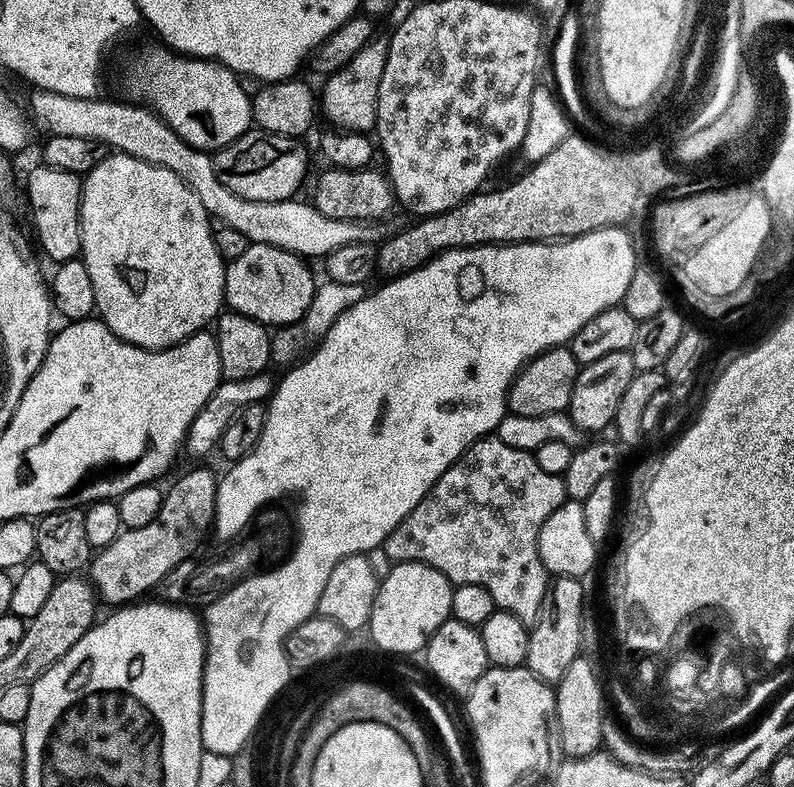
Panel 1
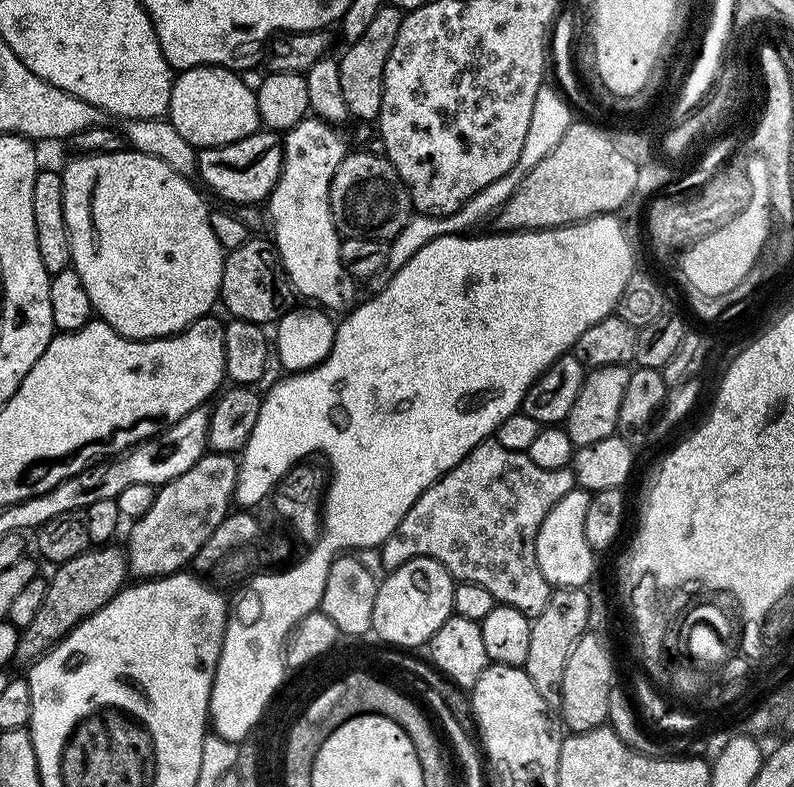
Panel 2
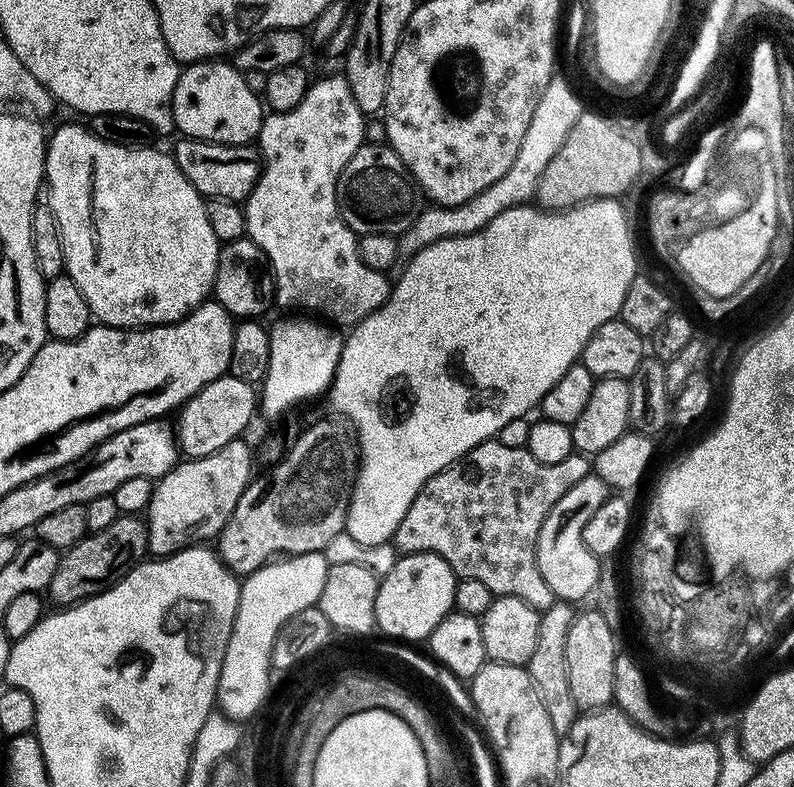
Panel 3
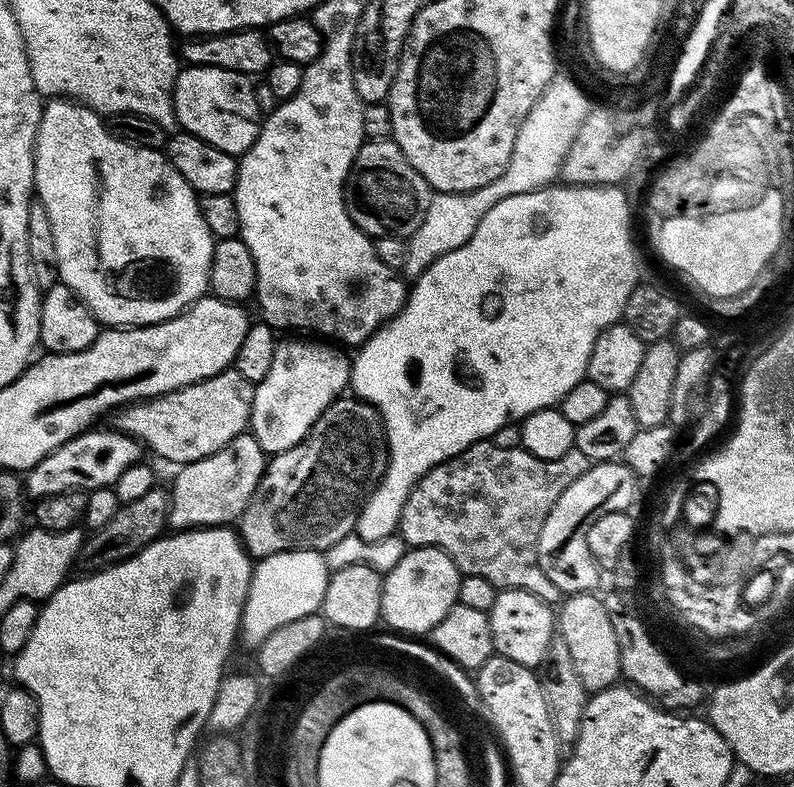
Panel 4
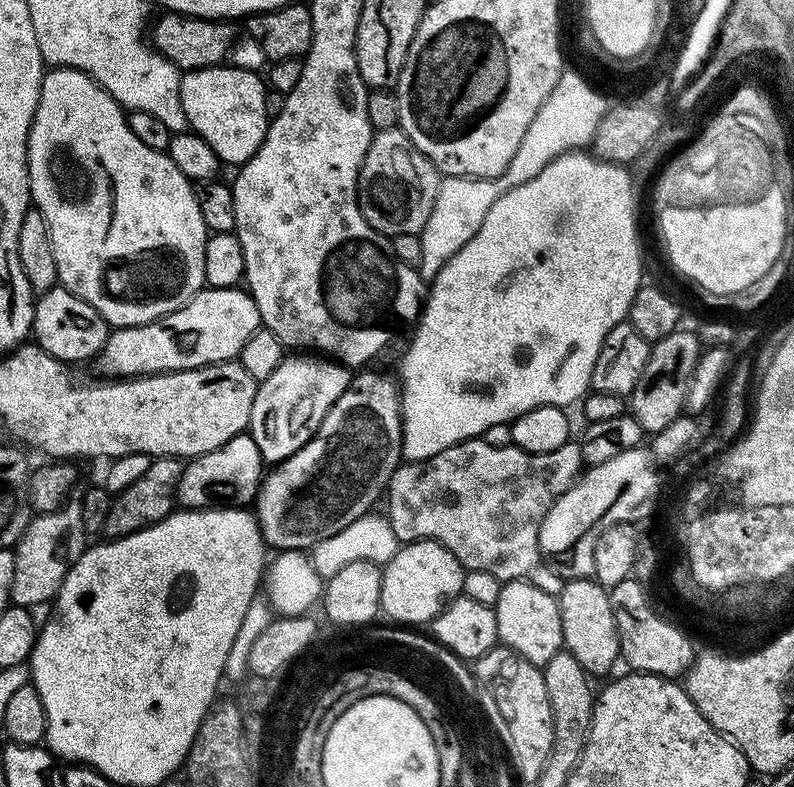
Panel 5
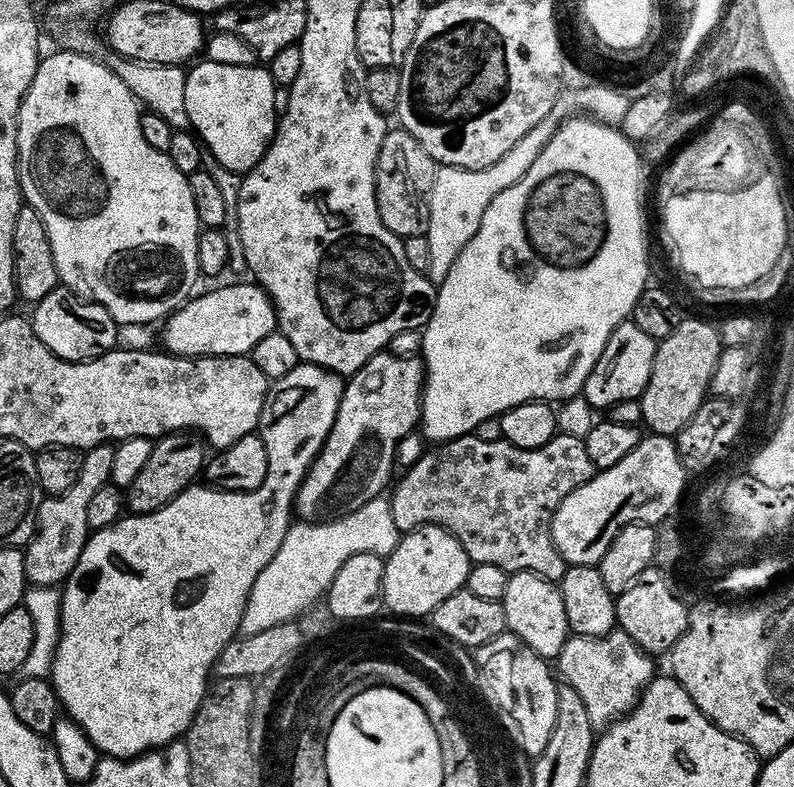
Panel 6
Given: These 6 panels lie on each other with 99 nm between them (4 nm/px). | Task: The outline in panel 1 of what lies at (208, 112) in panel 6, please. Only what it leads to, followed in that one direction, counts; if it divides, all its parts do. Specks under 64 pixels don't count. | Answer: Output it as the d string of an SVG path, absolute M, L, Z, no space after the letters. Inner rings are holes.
M167 47L144 48L128 64L124 72L124 88L131 99L143 102L152 111L160 115L185 142L203 152L215 153L234 142L244 132L253 127L252 101L249 89L244 89L241 77L225 64L217 64L215 60L202 60L195 56L181 56Z

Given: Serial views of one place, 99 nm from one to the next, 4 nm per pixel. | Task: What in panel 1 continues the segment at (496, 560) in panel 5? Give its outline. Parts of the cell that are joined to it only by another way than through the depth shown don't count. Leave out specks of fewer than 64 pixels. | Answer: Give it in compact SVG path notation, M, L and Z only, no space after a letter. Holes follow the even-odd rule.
M495 438L475 440L472 445L440 475L438 482L434 482L434 486L424 495L422 502L418 502L418 506L414 506L414 510L410 510L408 517L389 534L382 547L384 547L386 554L392 561L397 564L418 562L419 564L425 564L434 570L438 570L454 586L458 584L482 586L490 594L490 598L494 598L494 602L499 611L514 614L514 618L518 618L522 623L531 626L538 618L540 607L544 601L544 595L548 592L550 583L548 567L542 562L540 551L538 550L538 538L540 537L540 531L546 522L546 518L550 518L550 514L554 514L554 510L558 505L563 504L565 499L563 475L555 476L554 474L546 473L545 470L542 470L542 468L538 466L538 462L533 453L514 450L514 446L506 446L506 442Z

